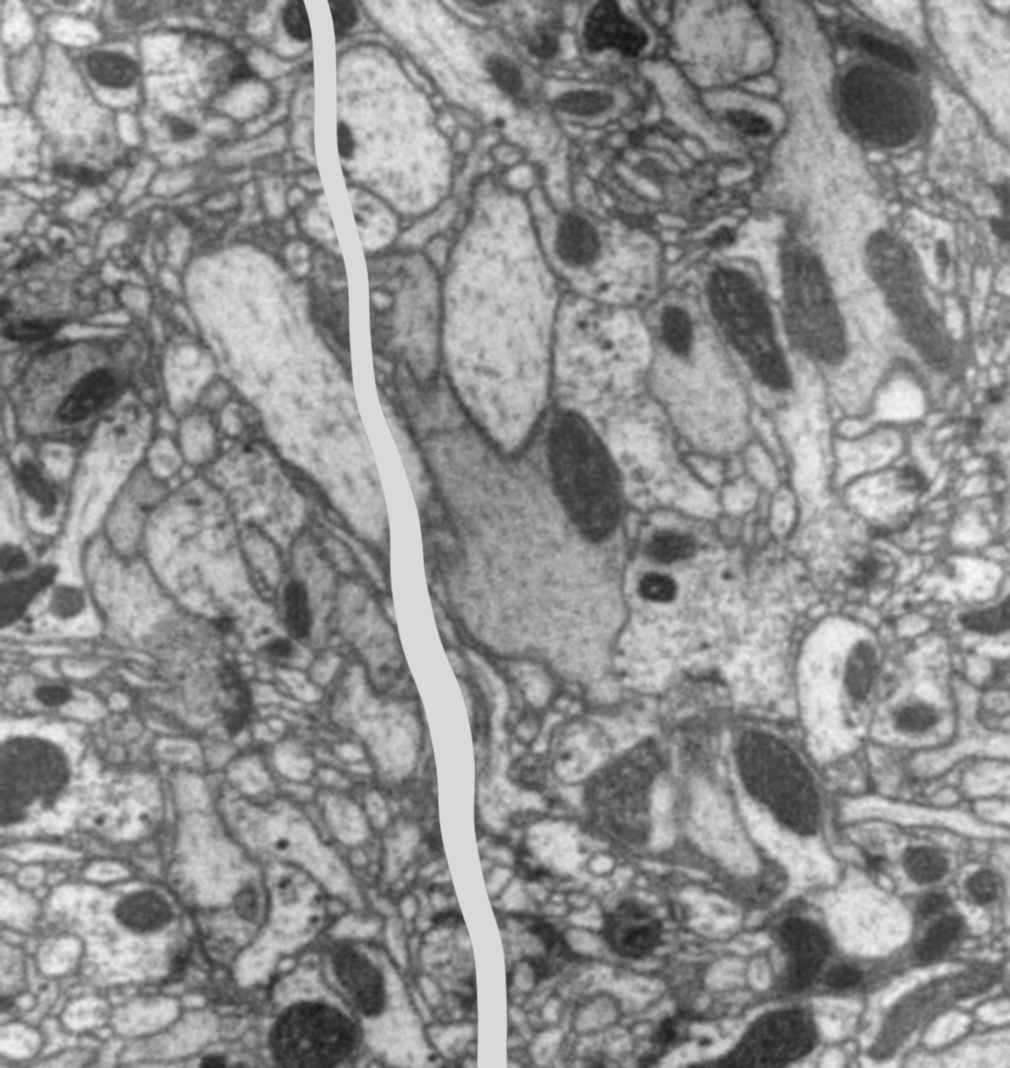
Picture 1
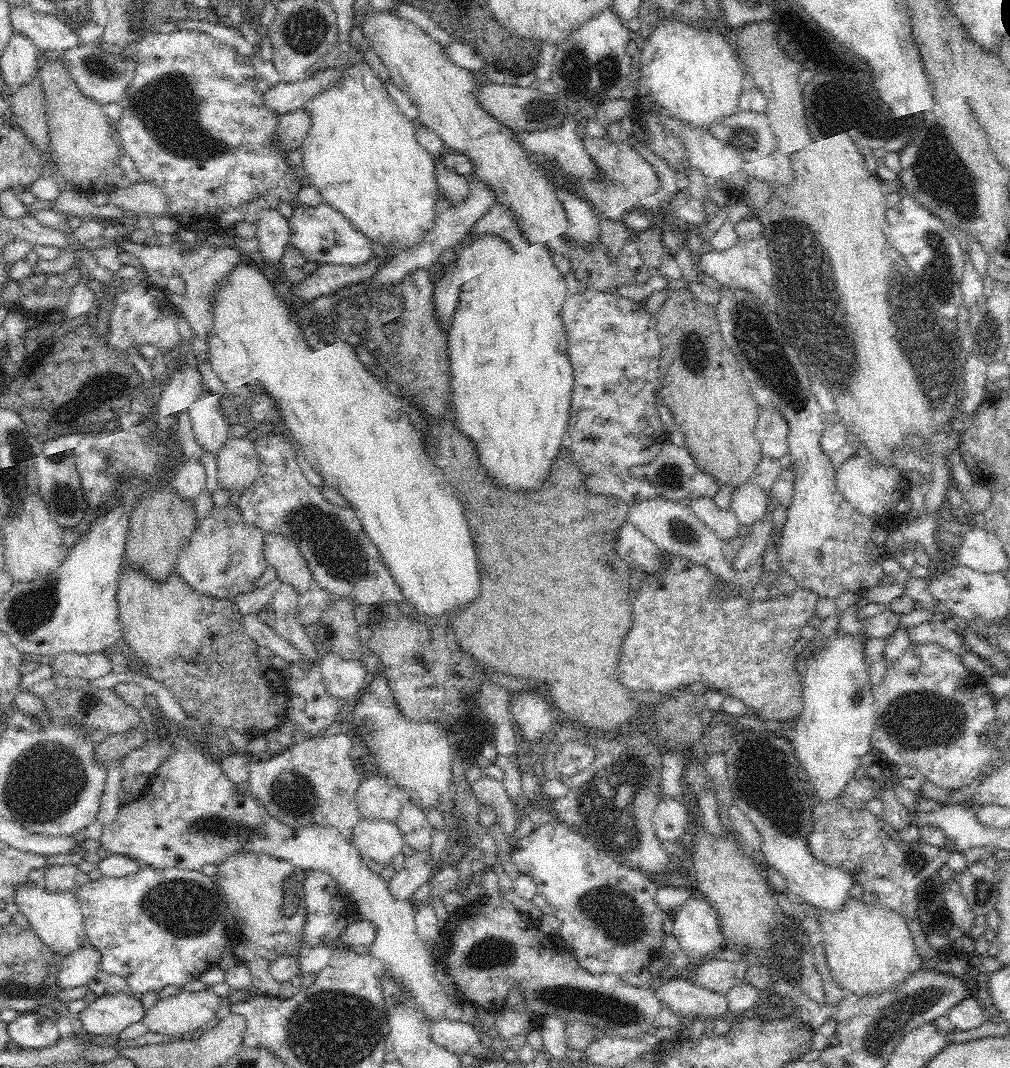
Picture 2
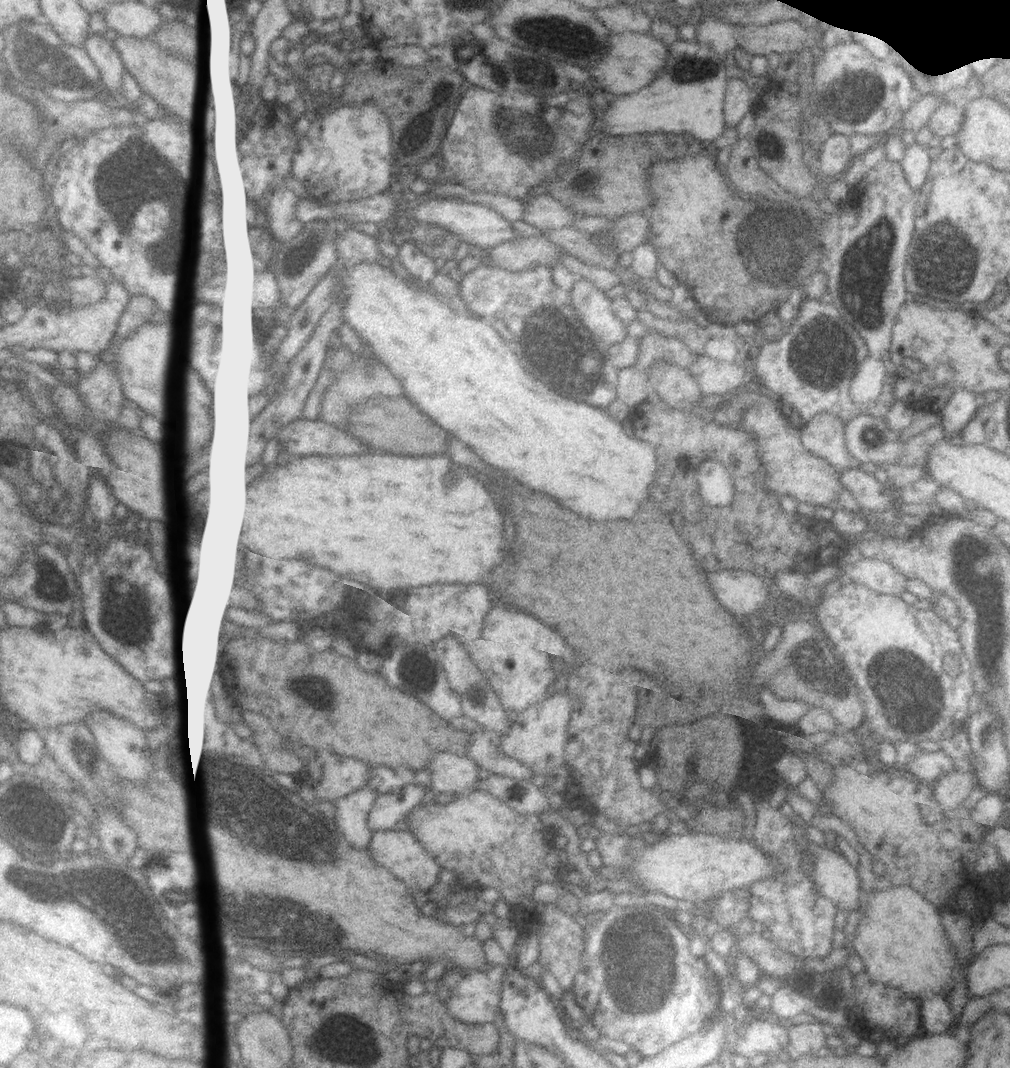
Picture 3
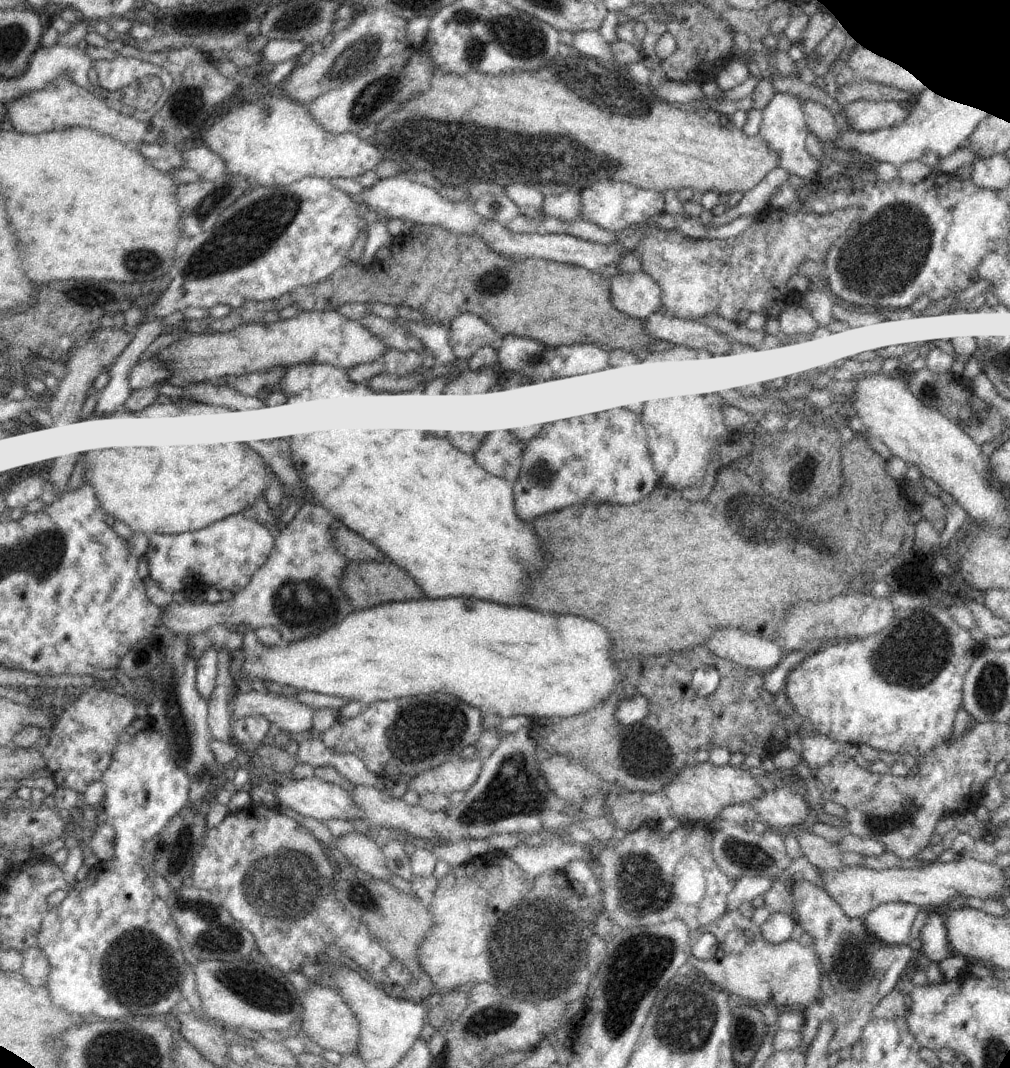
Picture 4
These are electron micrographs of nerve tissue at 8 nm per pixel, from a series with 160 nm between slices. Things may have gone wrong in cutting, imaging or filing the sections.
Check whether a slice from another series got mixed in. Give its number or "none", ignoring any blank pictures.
none

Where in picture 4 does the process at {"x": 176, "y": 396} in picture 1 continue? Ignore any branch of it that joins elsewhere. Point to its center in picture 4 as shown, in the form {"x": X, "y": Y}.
{"x": 320, "y": 798}

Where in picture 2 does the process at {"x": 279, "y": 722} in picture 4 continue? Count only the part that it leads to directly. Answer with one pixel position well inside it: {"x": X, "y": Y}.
{"x": 205, "y": 272}

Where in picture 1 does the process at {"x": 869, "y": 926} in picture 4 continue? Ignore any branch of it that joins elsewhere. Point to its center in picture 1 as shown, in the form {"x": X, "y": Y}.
{"x": 450, "y": 1040}

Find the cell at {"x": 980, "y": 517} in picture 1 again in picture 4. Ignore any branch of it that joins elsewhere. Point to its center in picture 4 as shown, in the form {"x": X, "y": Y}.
{"x": 785, "y": 128}

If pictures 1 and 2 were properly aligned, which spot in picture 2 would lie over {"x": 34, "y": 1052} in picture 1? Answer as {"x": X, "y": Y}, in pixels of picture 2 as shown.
{"x": 68, "y": 1042}

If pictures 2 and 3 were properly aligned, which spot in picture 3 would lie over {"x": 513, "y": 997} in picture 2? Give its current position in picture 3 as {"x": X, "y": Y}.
{"x": 994, "y": 589}

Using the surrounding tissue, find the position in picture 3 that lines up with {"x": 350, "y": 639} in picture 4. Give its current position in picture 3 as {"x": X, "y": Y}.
{"x": 443, "y": 374}

